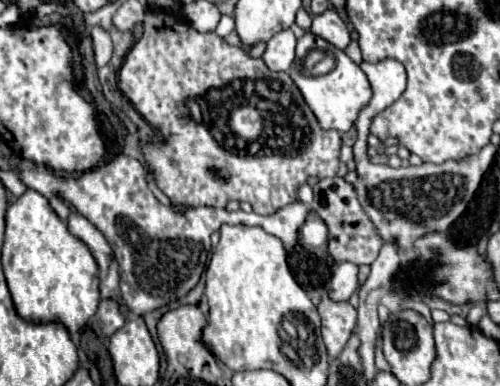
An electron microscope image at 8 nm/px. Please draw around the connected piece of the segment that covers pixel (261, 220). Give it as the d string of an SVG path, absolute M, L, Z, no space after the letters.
M126 154L100 164L80 176L58 178L46 166L22 160L20 164L22 182L44 194L46 198L62 194L82 216L86 216L108 240L114 250L114 258L120 266L120 292L128 310L136 316L144 316L152 310L168 306L178 298L184 298L200 280L208 252L210 236L224 222L226 224L258 224L268 234L278 236L286 248L298 246L298 228L304 224L310 208L306 204L288 204L272 216L246 214L242 210L228 212L224 208L192 208L178 212L170 206L160 204L146 184L144 166Z

